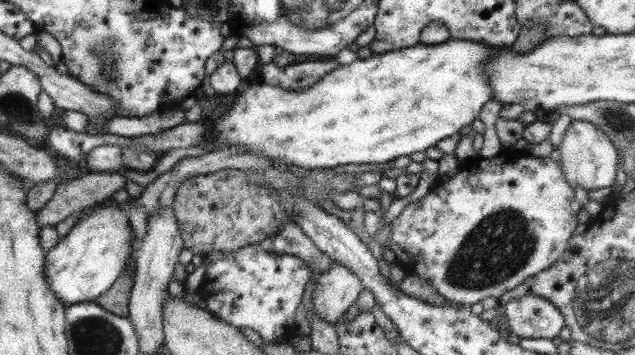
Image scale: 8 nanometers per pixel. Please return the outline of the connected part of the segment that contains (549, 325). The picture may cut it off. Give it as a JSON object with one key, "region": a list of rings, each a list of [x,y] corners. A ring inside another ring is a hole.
{"region":[[[535,295],[511,299],[503,307],[503,315],[509,325],[507,331],[519,339],[553,339],[565,327],[561,313]]]}

